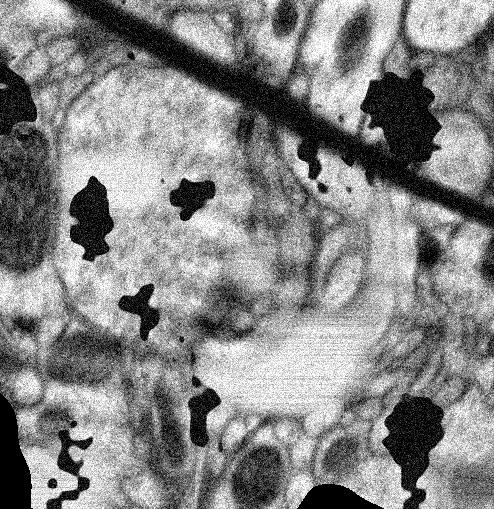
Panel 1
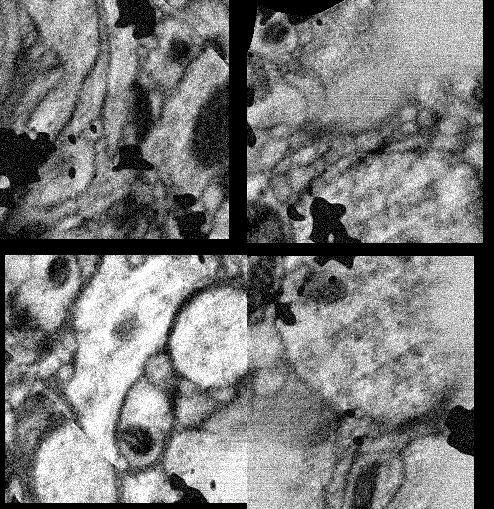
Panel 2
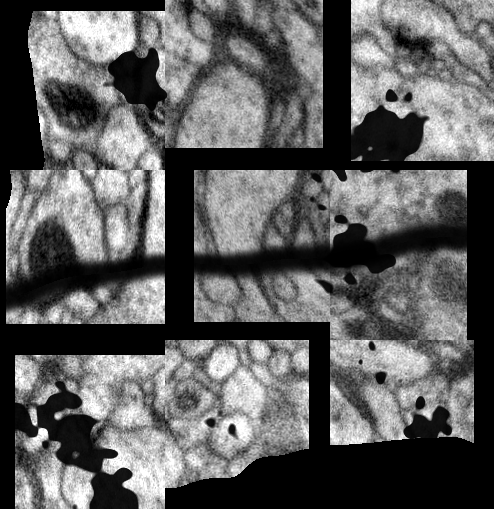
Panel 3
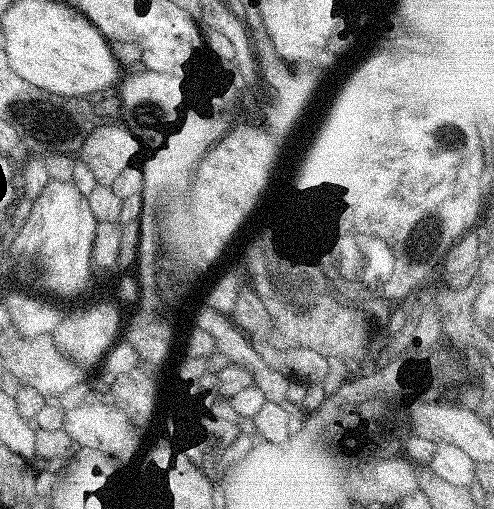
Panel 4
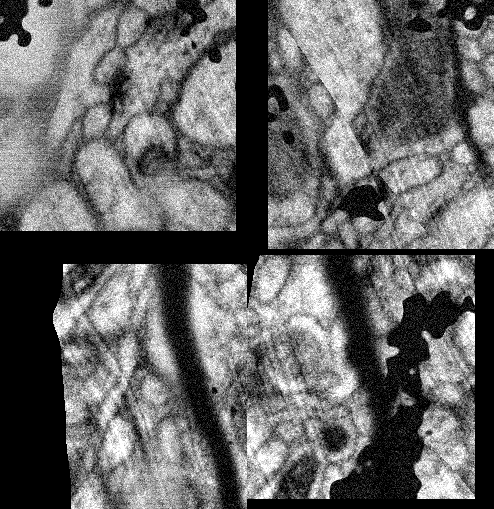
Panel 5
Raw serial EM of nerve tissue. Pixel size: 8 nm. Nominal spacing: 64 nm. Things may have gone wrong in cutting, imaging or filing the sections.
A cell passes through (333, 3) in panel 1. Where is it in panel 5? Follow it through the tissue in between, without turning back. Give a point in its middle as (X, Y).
(170, 48)

